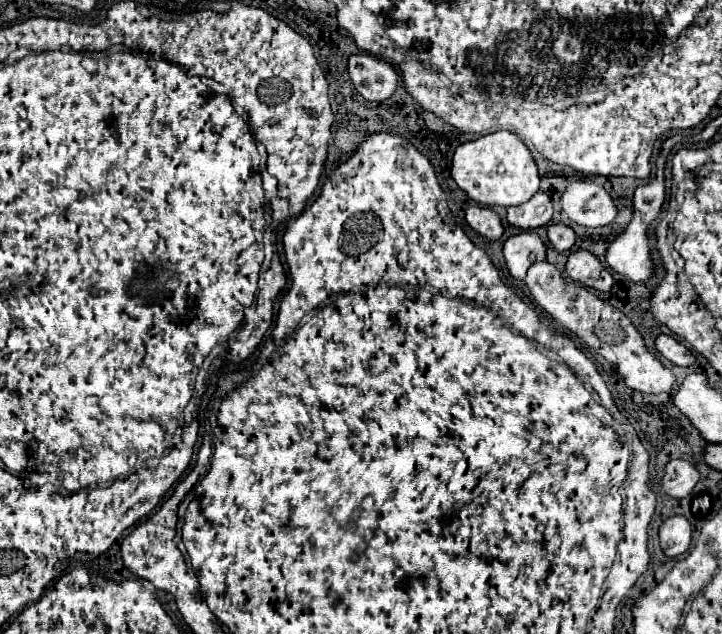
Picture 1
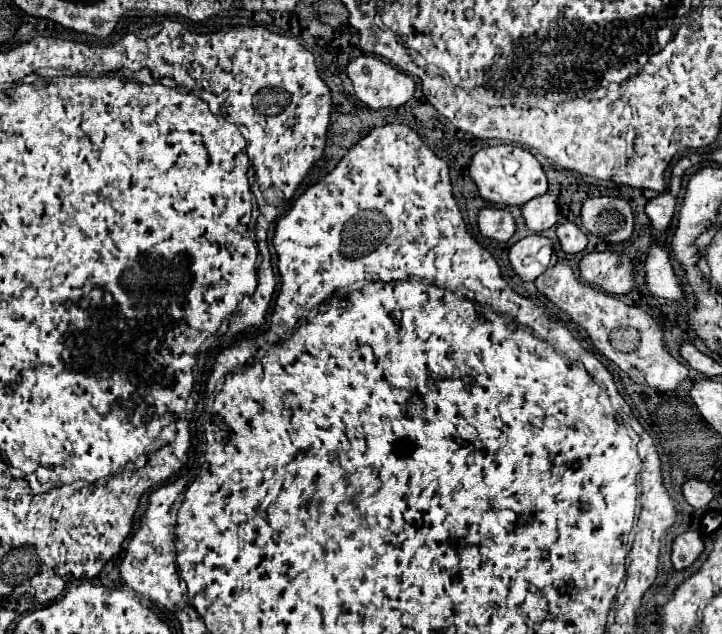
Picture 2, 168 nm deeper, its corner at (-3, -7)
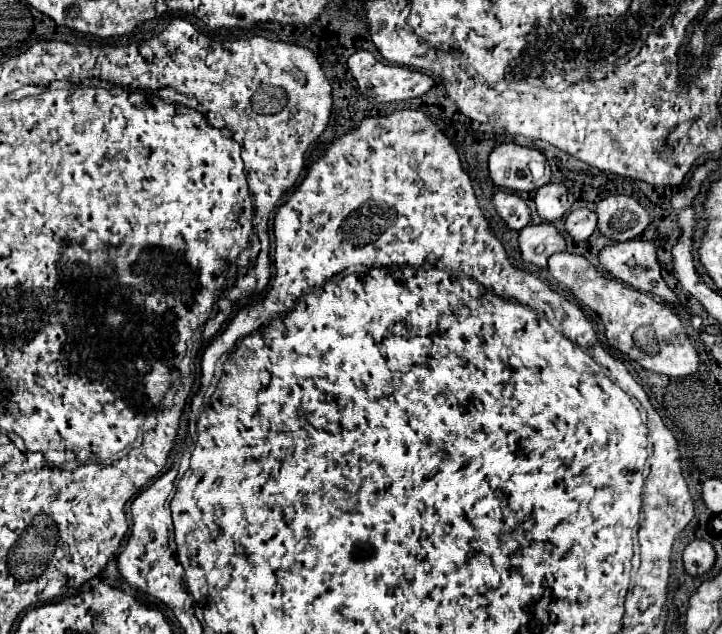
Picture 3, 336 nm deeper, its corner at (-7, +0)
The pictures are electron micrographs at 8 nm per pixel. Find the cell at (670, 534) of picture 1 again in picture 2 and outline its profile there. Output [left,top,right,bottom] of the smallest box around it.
[671,531,703,569]

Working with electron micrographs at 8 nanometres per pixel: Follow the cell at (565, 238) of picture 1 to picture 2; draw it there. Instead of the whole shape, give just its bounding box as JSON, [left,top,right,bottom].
[557,223,587,253]

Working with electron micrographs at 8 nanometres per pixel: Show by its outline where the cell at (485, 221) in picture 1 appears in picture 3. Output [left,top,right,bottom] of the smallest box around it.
[493,192,531,230]

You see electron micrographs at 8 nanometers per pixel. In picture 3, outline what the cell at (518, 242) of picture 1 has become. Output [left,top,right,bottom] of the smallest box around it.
[519,222,567,268]

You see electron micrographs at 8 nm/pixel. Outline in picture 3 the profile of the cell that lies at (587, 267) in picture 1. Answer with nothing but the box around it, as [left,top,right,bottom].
[599,240,681,304]

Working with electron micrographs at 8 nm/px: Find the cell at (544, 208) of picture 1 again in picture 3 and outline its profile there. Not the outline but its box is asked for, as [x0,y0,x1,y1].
[535,182,575,222]

